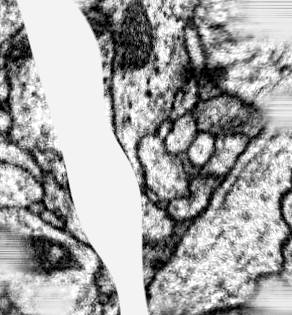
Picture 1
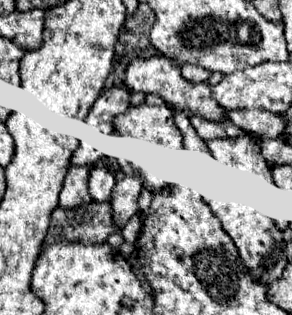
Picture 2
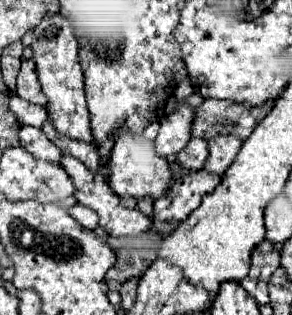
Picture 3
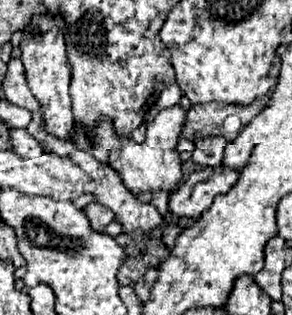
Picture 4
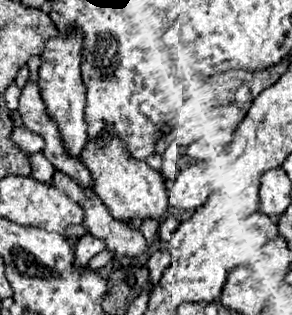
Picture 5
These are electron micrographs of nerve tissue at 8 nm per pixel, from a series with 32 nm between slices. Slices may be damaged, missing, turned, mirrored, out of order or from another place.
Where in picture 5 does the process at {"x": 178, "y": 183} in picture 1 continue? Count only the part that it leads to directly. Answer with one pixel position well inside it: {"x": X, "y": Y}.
{"x": 130, "y": 190}

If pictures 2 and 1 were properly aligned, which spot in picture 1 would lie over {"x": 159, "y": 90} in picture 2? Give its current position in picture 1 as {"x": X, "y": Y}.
{"x": 147, "y": 204}

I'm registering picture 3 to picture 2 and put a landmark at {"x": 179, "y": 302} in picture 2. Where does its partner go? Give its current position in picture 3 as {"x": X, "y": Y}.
{"x": 149, "y": 20}

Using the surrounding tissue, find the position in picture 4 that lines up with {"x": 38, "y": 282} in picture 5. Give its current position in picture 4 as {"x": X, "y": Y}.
{"x": 51, "y": 252}

